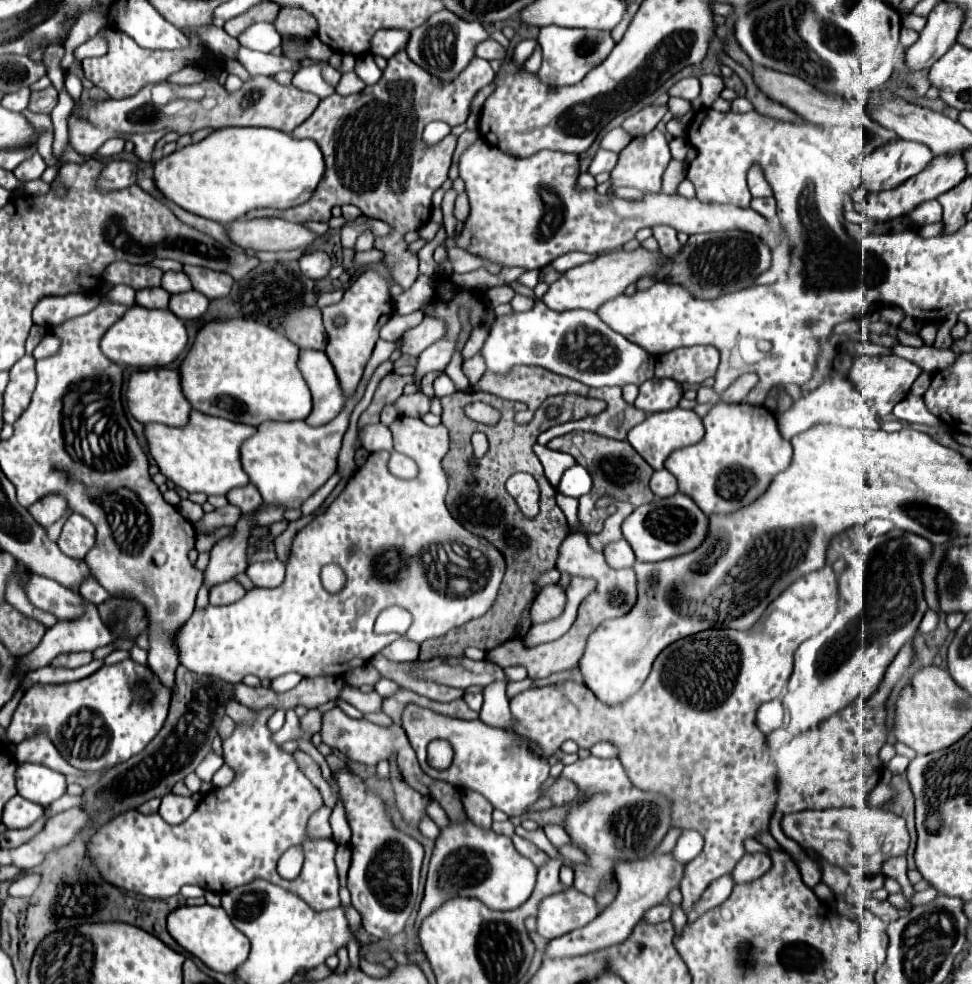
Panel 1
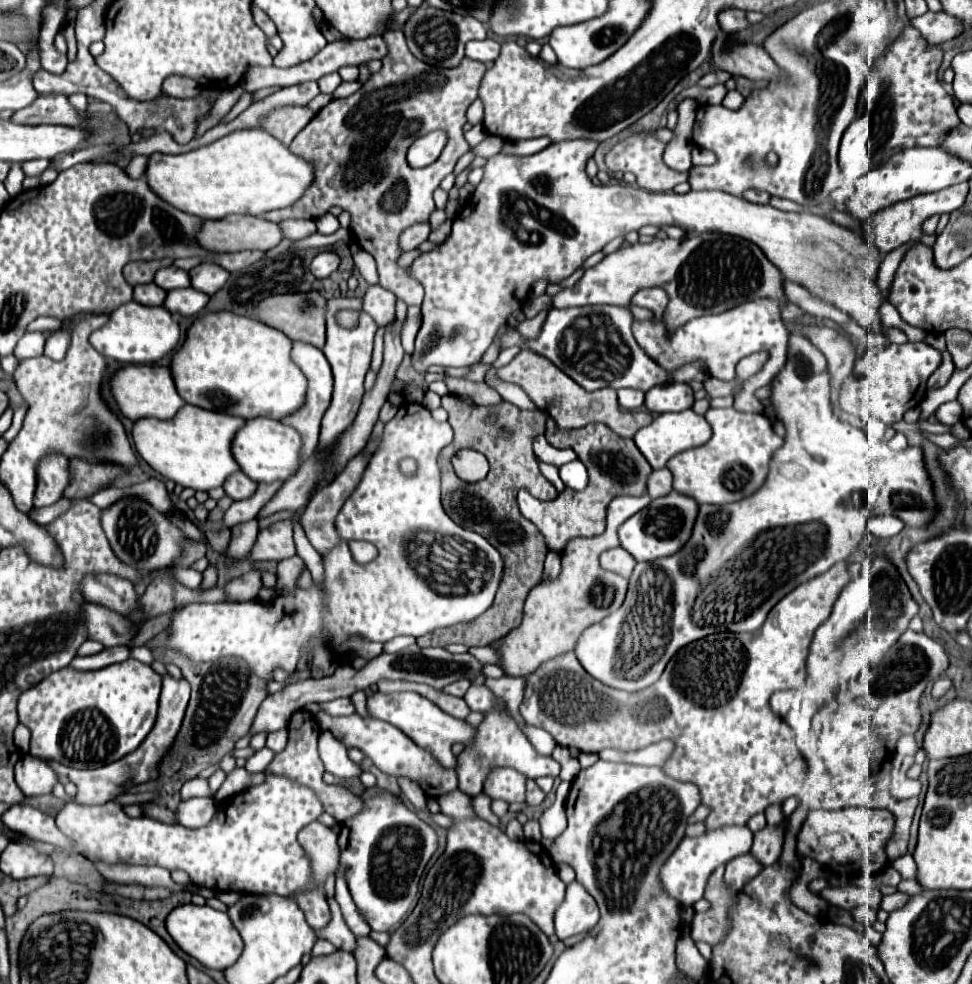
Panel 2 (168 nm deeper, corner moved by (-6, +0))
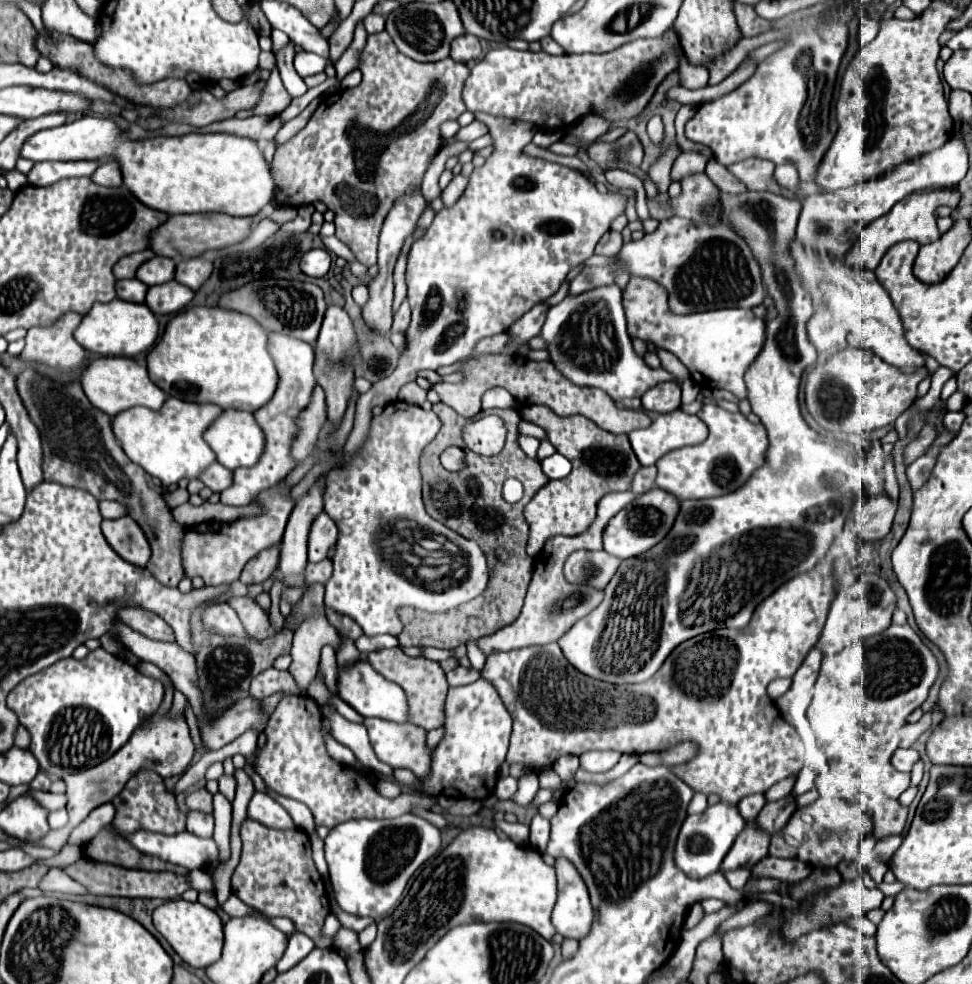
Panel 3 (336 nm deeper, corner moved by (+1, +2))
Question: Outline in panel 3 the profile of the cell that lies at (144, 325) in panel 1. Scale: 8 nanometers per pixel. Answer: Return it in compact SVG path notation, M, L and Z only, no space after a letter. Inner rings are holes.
M119 298L111 302L95 302L95 308L91 308L81 318L81 324L73 332L75 340L89 352L95 352L99 356L129 356L129 358L147 352L155 344L157 334L159 322L145 304L123 302Z

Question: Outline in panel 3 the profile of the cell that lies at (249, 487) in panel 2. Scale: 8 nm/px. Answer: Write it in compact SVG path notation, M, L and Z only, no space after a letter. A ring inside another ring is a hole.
M219 462L211 464L209 468L205 468L201 474L199 474L199 480L211 488L213 492L223 492L225 488L231 486L231 480L233 480L233 472L227 470L225 466L221 466Z

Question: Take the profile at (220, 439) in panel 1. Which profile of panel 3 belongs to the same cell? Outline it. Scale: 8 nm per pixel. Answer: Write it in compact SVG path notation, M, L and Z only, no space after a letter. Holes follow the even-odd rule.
M167 398L161 410L133 406L119 412L113 418L113 434L131 462L139 464L147 474L157 476L165 486L169 486L181 478L197 478L203 468L215 462L215 454L205 444L203 432L221 412L223 410L215 404L195 404L179 398Z

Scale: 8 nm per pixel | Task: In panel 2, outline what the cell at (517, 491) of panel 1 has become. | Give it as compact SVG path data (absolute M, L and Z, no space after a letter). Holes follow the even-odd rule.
M548 420L546 428L546 440L552 446L558 448L572 448L578 454L578 460L584 462L588 468L590 484L582 494L560 494L552 502L542 502L536 500L526 488L518 490L518 508L520 512L538 526L538 530L544 534L546 544L554 552L562 552L564 546L578 536L598 536L604 532L604 518L606 518L606 508L612 498L616 496L642 496L646 494L646 482L652 472L652 466L648 460L640 454L636 444L632 440L624 440L618 434L614 434L608 426L604 424L590 424L578 430L568 430L562 432L554 426L554 420Z

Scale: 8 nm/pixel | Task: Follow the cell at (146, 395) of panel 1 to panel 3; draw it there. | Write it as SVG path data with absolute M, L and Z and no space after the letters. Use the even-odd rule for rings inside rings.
M123 356L91 360L81 374L81 386L89 402L95 408L107 412L109 416L115 416L131 406L147 406L151 410L159 410L167 398L167 394L149 380L145 366L137 364L133 358L123 358Z

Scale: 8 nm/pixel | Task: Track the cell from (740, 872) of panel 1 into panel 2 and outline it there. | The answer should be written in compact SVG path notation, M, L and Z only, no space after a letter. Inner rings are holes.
M766 826L764 830L754 834L750 854L756 858L760 866L772 866L782 854L782 842L784 842L784 826L778 828Z

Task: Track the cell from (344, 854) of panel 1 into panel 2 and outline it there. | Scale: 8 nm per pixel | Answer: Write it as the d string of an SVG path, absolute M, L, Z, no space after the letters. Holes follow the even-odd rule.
M340 864L336 868L336 900L340 904L344 922L354 932L354 936L368 936L370 934L370 924L366 922L366 918L356 908L356 904L354 904L354 900L350 896L350 890L348 890L344 874L346 874L346 866Z

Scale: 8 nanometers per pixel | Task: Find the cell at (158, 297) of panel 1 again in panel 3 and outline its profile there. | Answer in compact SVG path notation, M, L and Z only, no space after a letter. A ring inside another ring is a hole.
M137 278L117 280L115 282L115 292L117 292L117 298L121 298L121 300L143 302L145 300L145 294L147 294L147 286L143 282L139 282Z

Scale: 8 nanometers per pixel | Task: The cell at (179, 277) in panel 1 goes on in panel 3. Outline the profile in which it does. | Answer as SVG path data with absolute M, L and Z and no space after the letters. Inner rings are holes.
M155 256L139 266L135 278L147 286L155 286L173 280L173 274L175 274L175 262L171 258Z

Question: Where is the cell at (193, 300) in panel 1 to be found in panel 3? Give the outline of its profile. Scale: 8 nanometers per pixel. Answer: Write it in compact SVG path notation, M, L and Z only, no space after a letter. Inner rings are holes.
M169 280L167 284L151 286L147 290L147 300L145 304L151 308L153 314L175 314L181 308L185 308L193 298L193 290Z

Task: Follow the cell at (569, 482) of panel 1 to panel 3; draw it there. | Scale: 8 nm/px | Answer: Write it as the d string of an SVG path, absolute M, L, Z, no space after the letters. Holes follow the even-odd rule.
M561 454L543 458L541 466L543 466L543 472L547 474L547 478L565 478L571 472L571 462Z

